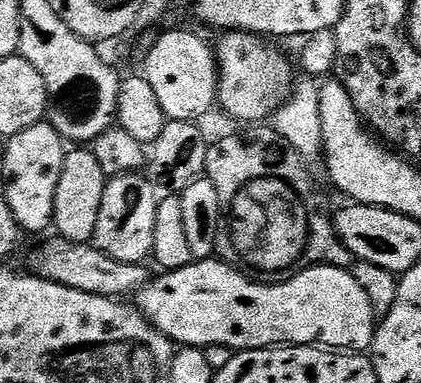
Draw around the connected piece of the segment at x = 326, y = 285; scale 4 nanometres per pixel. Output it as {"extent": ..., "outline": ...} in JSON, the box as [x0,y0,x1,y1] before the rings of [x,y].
{"extent":[134,258,378,354],"outline":[[[219,258],[211,260],[198,260],[190,266],[182,266],[182,270],[173,272],[164,272],[160,277],[153,279],[144,285],[139,292],[135,293],[134,304],[144,313],[144,317],[151,322],[160,333],[168,337],[176,346],[187,346],[189,348],[205,349],[215,344],[224,344],[233,350],[247,350],[249,348],[271,348],[273,346],[327,346],[332,350],[347,350],[352,354],[364,354],[372,347],[372,339],[376,336],[378,327],[378,317],[376,311],[372,308],[370,298],[366,290],[354,278],[351,271],[347,268],[336,268],[333,264],[318,264],[315,268],[307,268],[304,272],[299,272],[294,278],[290,278],[285,284],[259,284],[258,281],[250,279],[247,274],[238,268],[233,268],[230,264],[225,264]]]}

